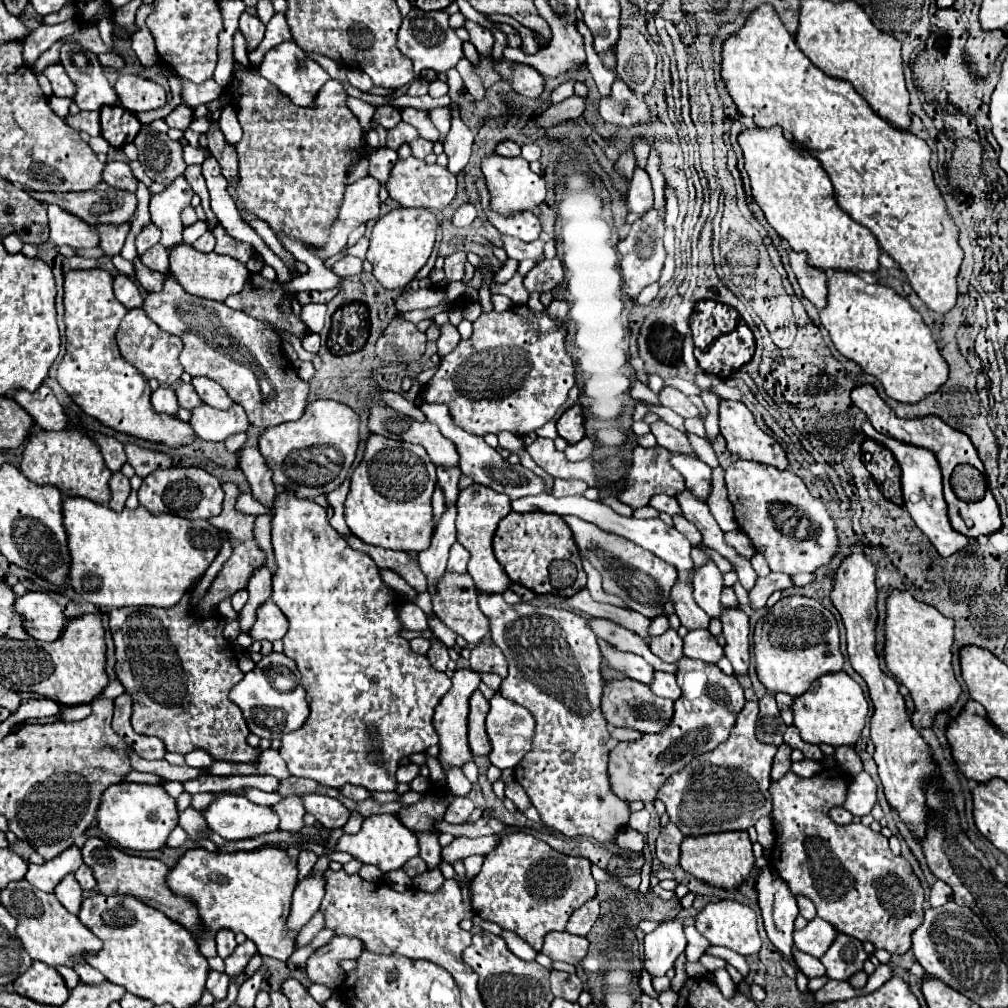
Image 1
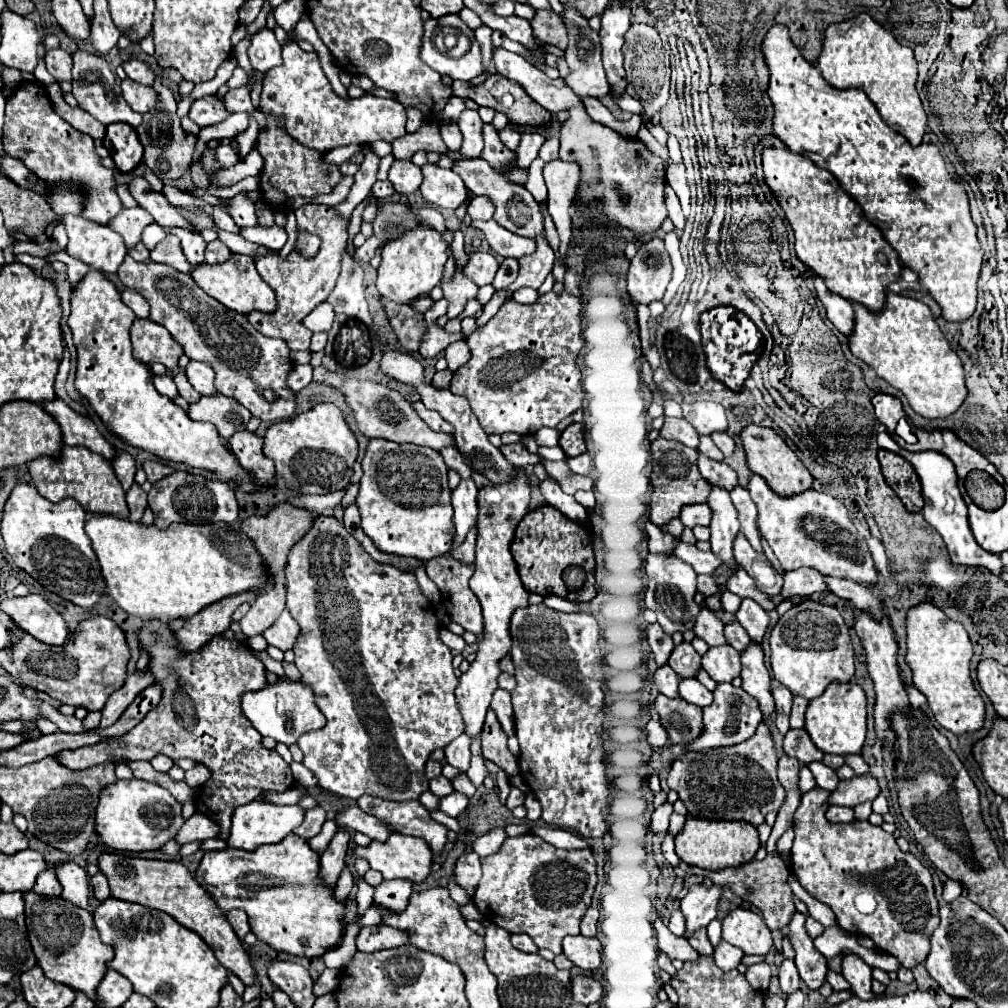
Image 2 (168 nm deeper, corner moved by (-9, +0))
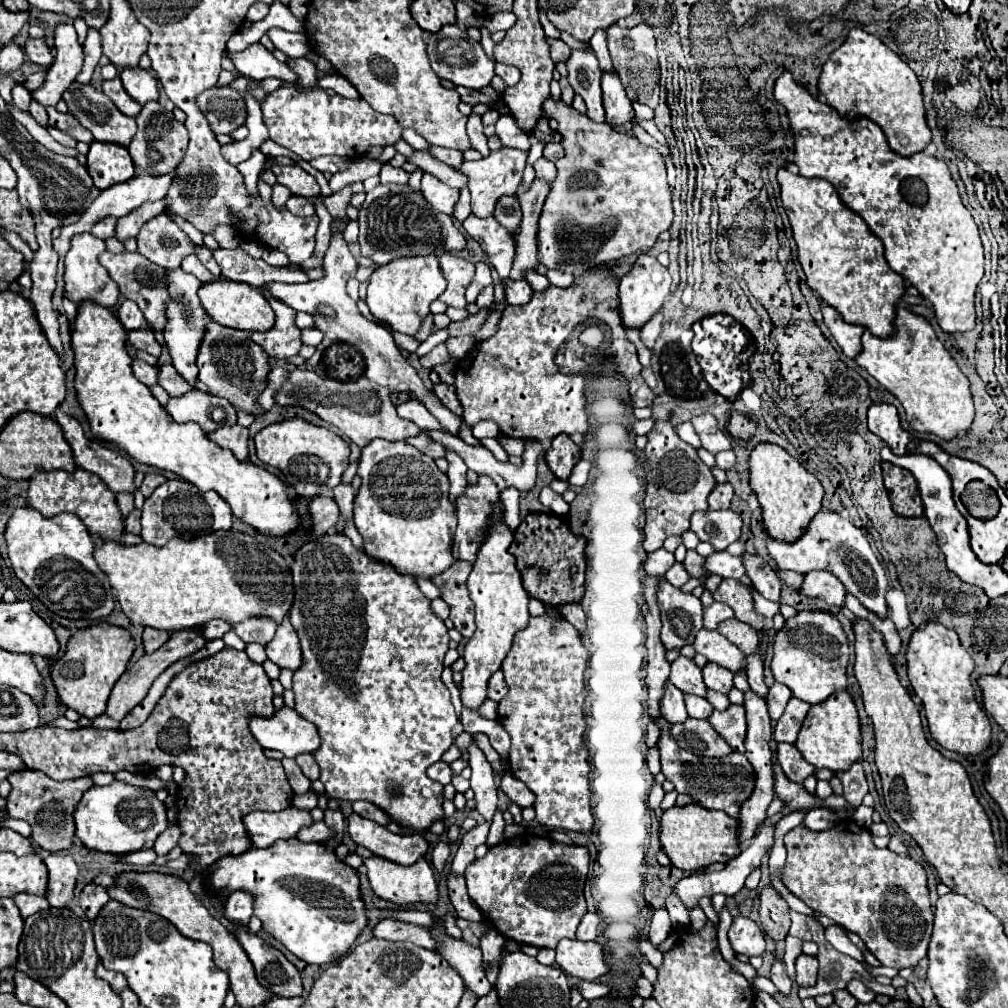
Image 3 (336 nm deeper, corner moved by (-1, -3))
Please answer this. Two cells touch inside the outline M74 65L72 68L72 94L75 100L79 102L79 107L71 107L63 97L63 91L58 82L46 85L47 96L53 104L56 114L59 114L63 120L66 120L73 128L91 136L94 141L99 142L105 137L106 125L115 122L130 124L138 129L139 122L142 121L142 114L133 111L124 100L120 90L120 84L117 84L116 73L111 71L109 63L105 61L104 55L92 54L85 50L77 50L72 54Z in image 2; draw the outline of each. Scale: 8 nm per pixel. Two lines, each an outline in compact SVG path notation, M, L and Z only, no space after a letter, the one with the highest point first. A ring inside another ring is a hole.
M77 50L72 54L74 65L72 68L72 94L75 100L79 102L82 110L91 114L96 120L103 124L110 125L115 122L130 124L133 128L138 129L139 122L142 121L142 114L133 111L124 100L120 90L120 84L117 84L116 73L111 71L109 63L105 61L104 55L92 54L85 50Z
M58 82L46 85L47 96L53 104L56 114L59 114L63 120L66 120L73 128L91 136L94 141L99 142L105 137L106 124L99 122L95 117L91 117L87 111L82 108L71 107L63 97L63 91Z

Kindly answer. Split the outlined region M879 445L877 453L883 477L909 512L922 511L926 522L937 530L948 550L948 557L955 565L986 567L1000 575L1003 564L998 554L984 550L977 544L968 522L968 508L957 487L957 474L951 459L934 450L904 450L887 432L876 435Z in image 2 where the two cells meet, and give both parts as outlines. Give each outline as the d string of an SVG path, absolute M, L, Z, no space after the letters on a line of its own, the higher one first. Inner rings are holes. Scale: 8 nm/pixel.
M879 432L876 435L876 441L880 449L895 452L895 454L899 454L899 456L902 456L907 462L912 464L916 474L918 474L922 488L924 500L923 516L926 522L940 534L940 538L943 539L944 545L948 550L950 561L955 565L986 567L986 570L992 570L995 574L1000 575L1003 564L999 555L988 552L982 546L979 546L971 532L968 522L968 508L957 487L958 478L955 473L955 465L953 465L951 459L934 450L920 452L904 450L887 432Z
M879 449L877 456L883 477L899 496L905 508L914 513L922 511L924 505L922 488L912 464L899 454L886 449Z

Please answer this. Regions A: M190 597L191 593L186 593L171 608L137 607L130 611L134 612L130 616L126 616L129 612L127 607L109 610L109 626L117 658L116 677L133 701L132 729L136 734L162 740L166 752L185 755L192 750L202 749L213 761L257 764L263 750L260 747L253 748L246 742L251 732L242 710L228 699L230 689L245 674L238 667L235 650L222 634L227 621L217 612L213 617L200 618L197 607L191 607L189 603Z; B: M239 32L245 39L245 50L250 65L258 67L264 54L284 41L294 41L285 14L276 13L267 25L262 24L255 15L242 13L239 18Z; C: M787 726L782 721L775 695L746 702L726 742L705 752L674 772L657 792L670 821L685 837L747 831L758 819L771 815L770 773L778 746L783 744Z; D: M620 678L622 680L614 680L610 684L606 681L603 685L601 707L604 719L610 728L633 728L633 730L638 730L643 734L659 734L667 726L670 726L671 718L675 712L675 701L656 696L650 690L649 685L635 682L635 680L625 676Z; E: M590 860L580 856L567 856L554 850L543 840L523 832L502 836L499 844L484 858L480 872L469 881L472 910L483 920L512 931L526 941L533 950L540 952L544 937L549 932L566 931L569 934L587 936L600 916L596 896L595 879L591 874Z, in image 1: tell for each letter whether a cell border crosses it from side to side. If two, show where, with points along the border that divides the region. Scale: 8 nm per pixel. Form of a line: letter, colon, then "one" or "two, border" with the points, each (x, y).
A: one
B: two, border (266, 25), (261, 42), (249, 55)
C: two, border (757, 702), (756, 734), (765, 743), (777, 746)
D: one
E: two, border (595, 897), (588, 899), (569, 916), (564, 928), (565, 930)

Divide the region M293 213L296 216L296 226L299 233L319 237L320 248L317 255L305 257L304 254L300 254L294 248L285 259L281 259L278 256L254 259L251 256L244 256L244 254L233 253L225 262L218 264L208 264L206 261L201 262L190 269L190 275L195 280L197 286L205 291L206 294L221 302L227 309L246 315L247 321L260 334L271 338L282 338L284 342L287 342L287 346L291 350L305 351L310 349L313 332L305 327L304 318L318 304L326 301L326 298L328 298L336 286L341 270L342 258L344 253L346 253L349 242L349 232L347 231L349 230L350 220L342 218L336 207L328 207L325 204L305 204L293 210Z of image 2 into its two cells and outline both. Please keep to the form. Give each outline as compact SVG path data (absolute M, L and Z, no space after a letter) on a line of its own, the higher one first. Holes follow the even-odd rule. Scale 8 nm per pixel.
M305 204L293 210L299 233L319 237L320 248L313 257L305 257L297 249L281 259L278 256L254 259L256 270L276 297L276 308L271 313L252 311L246 315L255 330L271 338L282 338L291 350L310 349L313 332L304 325L304 318L321 302L326 301L339 278L342 258L349 242L349 219L342 218L333 206L325 204Z
M233 253L225 262L208 264L206 261L203 261L192 267L190 272L191 278L195 280L195 283L201 290L221 302L229 310L235 310L235 312L243 315L252 313L252 311L261 311L263 313L275 311L275 294L271 287L259 276L254 258L251 258L251 256Z

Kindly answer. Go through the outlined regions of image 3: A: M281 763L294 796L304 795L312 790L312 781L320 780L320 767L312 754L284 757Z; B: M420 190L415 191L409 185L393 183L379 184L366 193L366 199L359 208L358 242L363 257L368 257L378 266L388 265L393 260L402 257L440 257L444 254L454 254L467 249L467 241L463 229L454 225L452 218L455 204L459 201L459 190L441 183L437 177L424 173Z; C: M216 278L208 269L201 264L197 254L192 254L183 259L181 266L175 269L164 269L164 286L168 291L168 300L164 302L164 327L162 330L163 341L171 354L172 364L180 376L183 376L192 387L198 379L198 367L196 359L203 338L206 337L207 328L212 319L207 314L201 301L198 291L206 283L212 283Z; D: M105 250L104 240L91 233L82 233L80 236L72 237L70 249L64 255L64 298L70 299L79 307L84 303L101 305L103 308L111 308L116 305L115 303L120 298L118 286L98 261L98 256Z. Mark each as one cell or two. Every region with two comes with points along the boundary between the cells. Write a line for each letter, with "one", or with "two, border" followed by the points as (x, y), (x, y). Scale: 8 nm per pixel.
A: two, border (294, 758), (302, 772), (311, 782)
B: two, border (420, 189), (420, 192), (431, 207), (451, 216)
C: two, border (179, 266), (187, 272), (194, 274), (203, 283)
D: one

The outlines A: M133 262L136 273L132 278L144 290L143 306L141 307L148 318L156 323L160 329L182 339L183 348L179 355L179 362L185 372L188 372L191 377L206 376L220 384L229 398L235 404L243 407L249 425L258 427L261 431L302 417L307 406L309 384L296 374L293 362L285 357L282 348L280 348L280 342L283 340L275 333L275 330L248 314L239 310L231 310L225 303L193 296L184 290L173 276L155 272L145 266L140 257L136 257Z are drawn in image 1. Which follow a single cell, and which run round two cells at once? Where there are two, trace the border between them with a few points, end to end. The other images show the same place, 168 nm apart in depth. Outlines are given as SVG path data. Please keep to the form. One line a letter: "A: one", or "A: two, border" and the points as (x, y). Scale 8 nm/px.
A: two, border (166, 275), (159, 290), (147, 290), (144, 292)

